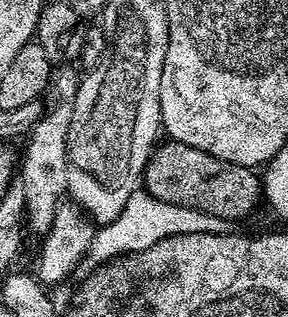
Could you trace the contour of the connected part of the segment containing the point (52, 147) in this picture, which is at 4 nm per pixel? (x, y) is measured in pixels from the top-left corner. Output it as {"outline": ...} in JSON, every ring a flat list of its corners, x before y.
{"outline":[[59,67,54,70,49,93,59,102,44,112,43,118,31,128,26,138,27,154,24,157,22,154,21,157,21,180,26,205,25,221,27,225,31,224,39,235,51,228,55,213,67,193,67,136,71,126,71,102,77,95,80,80,81,73,78,68]]}

